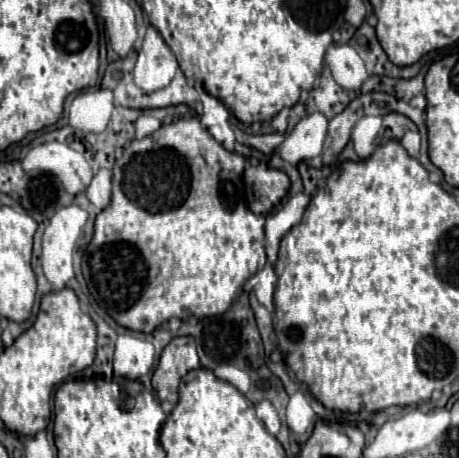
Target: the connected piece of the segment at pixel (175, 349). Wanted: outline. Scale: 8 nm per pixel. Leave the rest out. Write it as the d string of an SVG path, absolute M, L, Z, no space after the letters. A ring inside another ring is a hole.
M179 336L173 338L153 372L153 390L157 392L159 400L169 400L171 404L177 404L177 388L181 378L189 370L199 368L199 356L195 350L195 340L191 336Z

